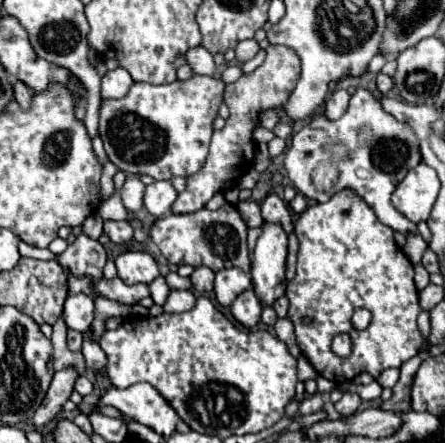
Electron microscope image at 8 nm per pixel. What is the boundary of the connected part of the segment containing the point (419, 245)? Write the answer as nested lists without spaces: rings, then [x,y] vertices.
[[[406,235],[406,245],[404,245],[404,253],[408,255],[408,259],[413,265],[421,263],[424,251],[426,251],[428,243],[420,237],[420,235]]]

